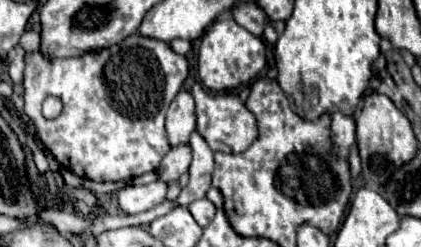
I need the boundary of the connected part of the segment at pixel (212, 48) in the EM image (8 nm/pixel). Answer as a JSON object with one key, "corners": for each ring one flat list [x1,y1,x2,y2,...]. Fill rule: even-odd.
{"corners":[[231,17,219,19,205,31,199,47,199,77,211,91,235,91,249,85,265,67,265,43,237,25]]}

